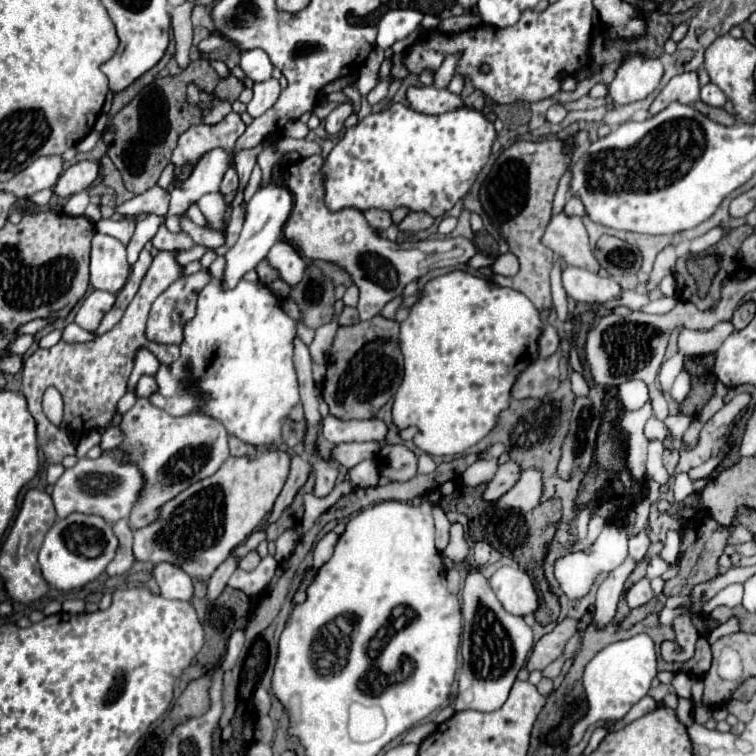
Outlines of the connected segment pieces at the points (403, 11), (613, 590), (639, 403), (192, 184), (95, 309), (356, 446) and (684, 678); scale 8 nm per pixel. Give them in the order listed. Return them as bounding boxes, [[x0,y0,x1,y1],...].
[[376,8,422,50],[592,560,636,628],[618,380,648,410],[166,148,232,216],[76,290,116,332],[332,442,378,468],[672,672,692,700]]

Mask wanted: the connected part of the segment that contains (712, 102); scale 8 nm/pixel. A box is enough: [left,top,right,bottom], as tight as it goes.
[700,82,726,108]

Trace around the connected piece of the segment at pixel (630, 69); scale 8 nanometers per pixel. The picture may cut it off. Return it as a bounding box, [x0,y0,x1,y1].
[610,54,664,104]

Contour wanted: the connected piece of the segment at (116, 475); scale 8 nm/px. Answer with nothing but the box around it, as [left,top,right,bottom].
[52,446,146,524]

